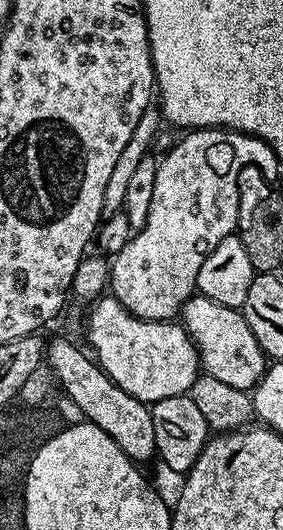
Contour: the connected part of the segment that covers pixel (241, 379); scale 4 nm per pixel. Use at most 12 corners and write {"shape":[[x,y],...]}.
{"shape":[[193,295],[178,317],[207,376],[249,391],[266,354],[240,309]]}

